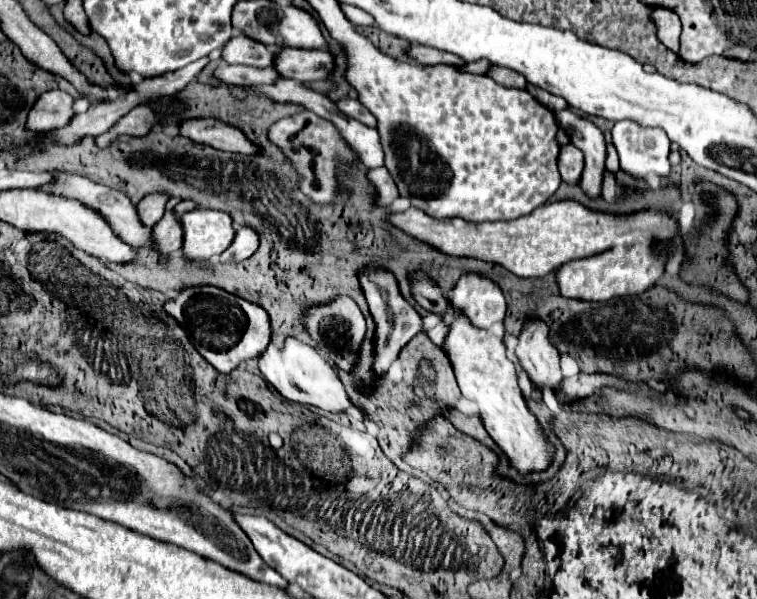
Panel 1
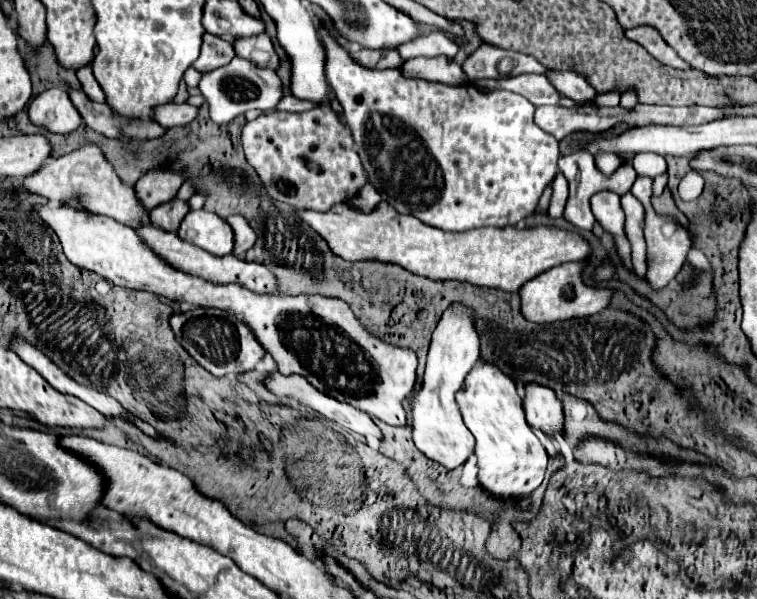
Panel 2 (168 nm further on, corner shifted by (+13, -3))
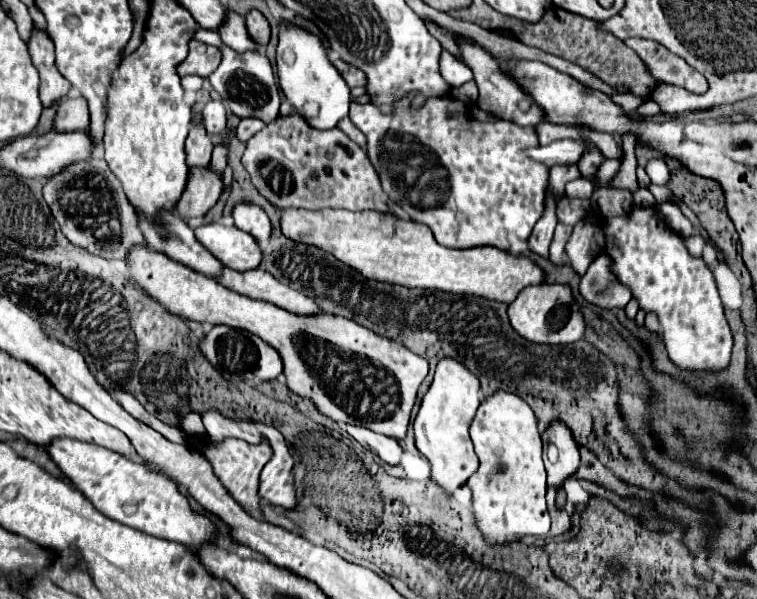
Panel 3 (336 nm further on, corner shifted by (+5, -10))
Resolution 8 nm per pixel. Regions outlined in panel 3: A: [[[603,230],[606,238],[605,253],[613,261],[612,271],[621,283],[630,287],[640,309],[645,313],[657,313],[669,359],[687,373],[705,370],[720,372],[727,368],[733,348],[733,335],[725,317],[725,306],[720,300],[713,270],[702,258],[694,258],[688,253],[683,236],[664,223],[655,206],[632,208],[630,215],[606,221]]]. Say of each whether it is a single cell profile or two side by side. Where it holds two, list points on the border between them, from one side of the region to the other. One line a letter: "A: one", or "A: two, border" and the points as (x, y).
A: one

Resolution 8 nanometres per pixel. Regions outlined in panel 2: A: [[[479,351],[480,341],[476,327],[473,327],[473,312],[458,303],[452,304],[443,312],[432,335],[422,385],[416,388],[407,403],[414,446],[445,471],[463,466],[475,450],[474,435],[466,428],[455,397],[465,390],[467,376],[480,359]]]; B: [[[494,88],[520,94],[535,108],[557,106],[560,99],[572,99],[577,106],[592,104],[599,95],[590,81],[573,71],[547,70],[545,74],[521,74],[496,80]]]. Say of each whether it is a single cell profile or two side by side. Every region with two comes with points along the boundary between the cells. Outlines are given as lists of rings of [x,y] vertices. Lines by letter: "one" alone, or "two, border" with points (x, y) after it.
A: one
B: two, border (546, 73), (545, 75), (553, 87), (562, 96)

